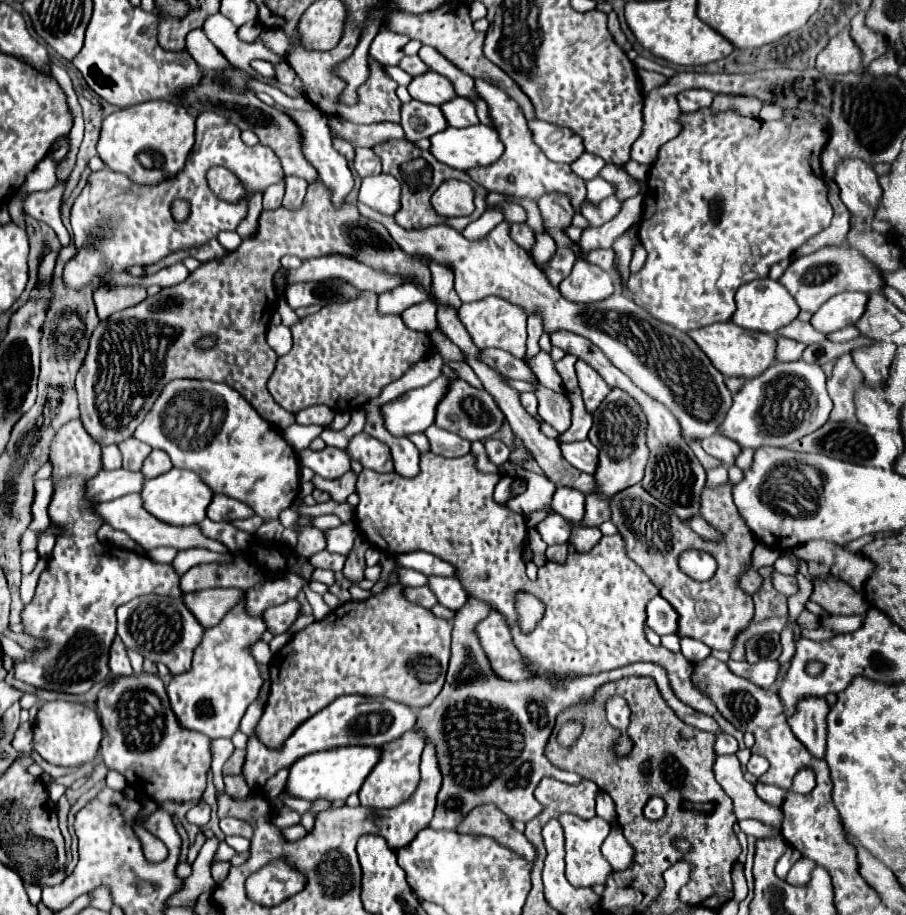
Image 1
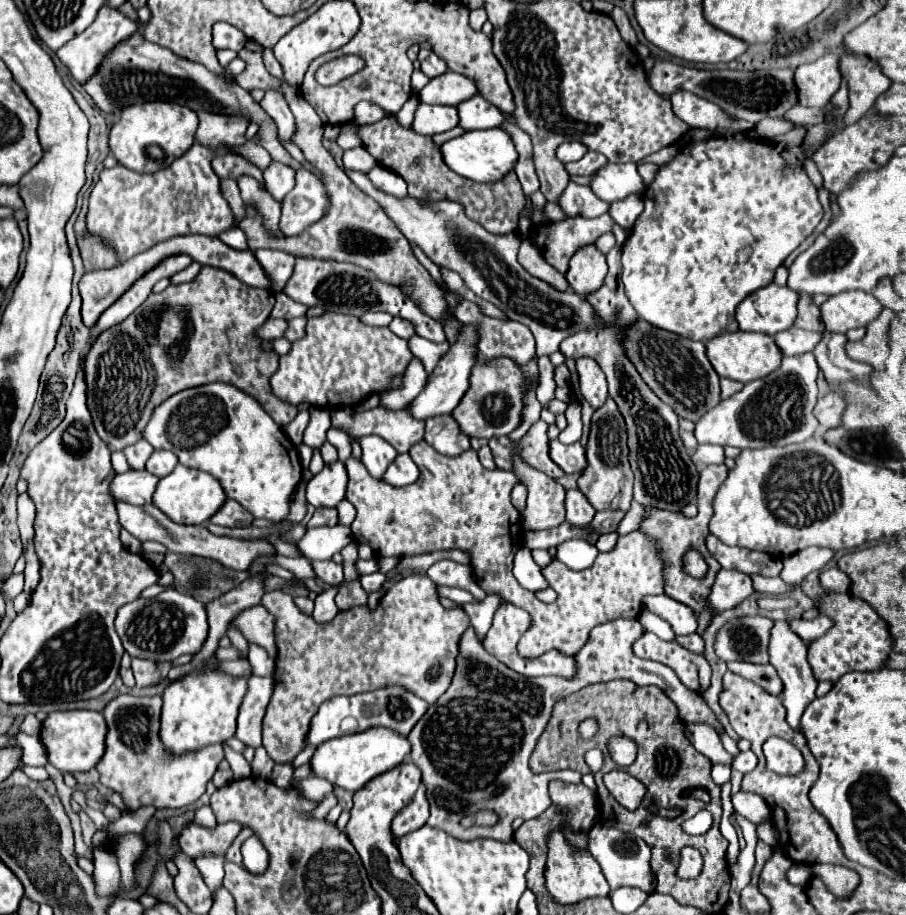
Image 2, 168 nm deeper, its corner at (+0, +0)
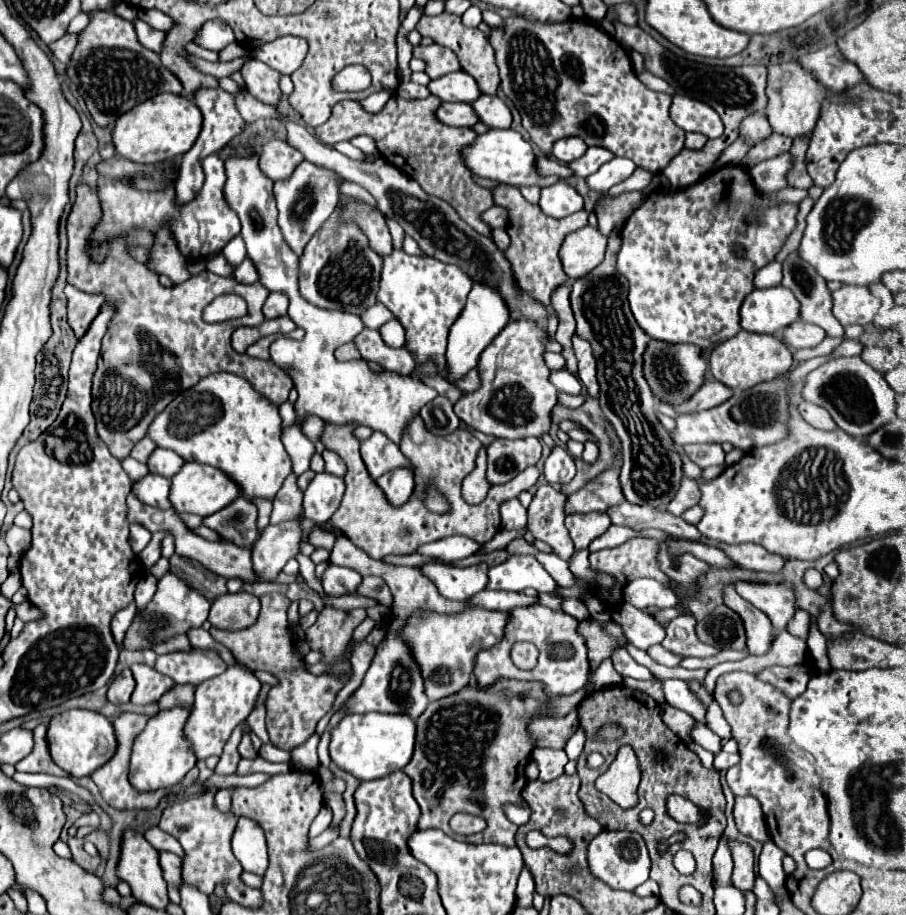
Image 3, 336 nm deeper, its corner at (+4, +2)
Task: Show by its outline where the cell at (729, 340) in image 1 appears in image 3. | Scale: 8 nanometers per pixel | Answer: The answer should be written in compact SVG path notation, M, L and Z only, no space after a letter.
M741 330L737 336L717 344L709 356L711 376L729 388L741 388L741 390L747 390L763 380L771 380L783 374L785 370L789 370L791 364L793 364L791 350L779 338L769 334L755 334L747 330Z

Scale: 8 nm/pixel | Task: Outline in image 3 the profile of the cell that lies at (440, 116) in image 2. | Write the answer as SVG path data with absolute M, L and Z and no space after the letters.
M443 102L439 110L435 110L437 120L441 120L447 126L473 126L479 118L473 112L471 104L461 104L461 102Z

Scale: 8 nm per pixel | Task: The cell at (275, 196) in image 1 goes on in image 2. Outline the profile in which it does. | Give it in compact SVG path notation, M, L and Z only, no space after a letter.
M271 160L271 164L263 170L263 180L265 188L277 196L277 200L283 200L287 192L293 190L295 186L295 170L287 164Z

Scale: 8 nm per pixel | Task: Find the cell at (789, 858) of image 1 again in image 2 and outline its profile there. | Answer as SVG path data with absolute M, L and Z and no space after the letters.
M793 864L787 872L787 878L791 884L799 884L799 886L805 886L807 880L811 878L811 866L807 864Z

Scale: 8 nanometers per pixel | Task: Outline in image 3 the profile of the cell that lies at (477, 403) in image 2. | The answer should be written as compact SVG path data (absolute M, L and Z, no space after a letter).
M511 320L505 326L505 330L501 330L501 334L493 338L493 342L483 350L479 358L481 386L469 394L463 394L457 400L455 414L459 416L459 420L483 434L491 434L497 438L527 438L527 436L539 438L543 432L549 432L551 424L549 412L557 404L557 390L549 382L549 368L541 358L541 354L545 352L543 340L547 340L547 336L535 322Z

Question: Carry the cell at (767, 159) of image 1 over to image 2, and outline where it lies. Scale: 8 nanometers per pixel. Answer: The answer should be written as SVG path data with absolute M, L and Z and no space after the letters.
M709 138L697 144L685 146L669 164L661 166L657 172L657 178L653 184L643 192L643 202L645 210L641 216L635 220L629 238L623 244L623 284L625 284L625 294L631 300L631 306L643 318L645 322L653 324L655 328L691 338L691 340L701 340L709 342L711 338L723 334L723 332L737 332L739 324L735 320L735 308L737 304L749 296L751 292L767 286L773 282L775 270L783 264L783 260L815 230L817 222L823 216L823 208L817 200L817 188L811 184L803 168L787 168L785 160L779 156L779 148L771 144L765 138L757 138L753 142L735 142L731 138Z

